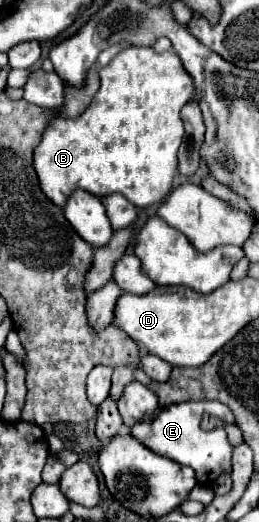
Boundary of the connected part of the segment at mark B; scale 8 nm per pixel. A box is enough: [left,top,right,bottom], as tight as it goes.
[33,47,193,209]

